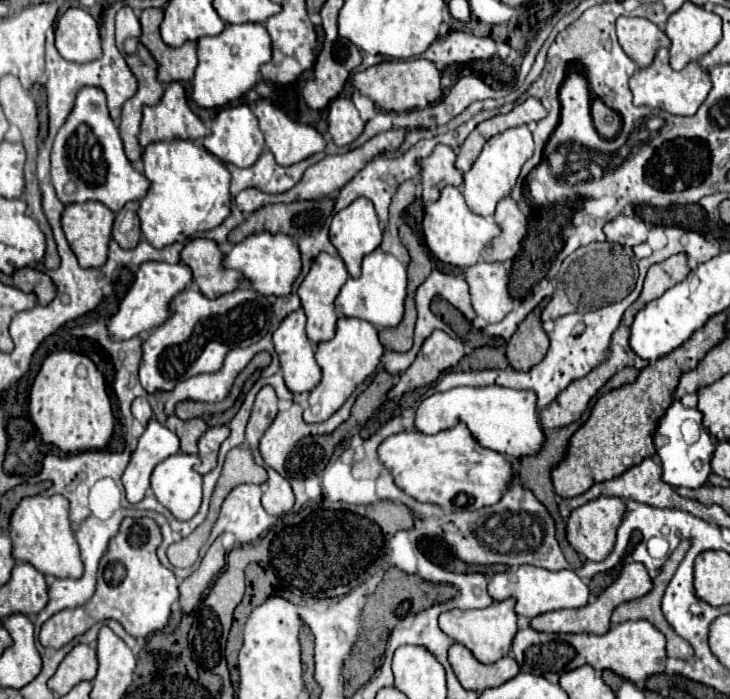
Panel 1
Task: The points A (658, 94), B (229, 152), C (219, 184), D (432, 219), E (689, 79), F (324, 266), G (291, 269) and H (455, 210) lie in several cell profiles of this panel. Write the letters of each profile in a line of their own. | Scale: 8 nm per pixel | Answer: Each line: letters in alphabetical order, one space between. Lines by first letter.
A E
B
C
D H
F
G

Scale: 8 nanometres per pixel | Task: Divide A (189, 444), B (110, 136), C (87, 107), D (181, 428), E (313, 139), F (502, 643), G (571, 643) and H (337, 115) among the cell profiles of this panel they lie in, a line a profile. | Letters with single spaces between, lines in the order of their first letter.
A D
B C
E
F
G
H

